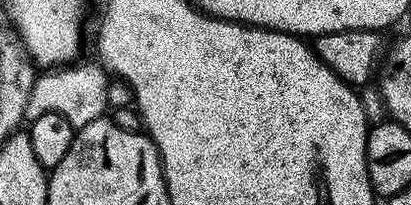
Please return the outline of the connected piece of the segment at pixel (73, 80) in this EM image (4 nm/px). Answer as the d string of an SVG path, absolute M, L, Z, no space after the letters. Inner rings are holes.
M97 62L83 63L46 69L38 75L26 100L24 119L30 122L45 112L59 113L77 130L84 128L91 121L102 119L109 100L109 74Z

